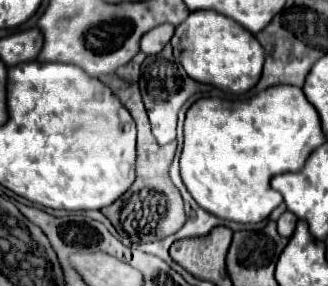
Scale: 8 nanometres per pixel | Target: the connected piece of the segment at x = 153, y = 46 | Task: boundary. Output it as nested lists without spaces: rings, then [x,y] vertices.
[[[169,23],[151,29],[151,31],[149,31],[147,35],[143,35],[143,39],[141,39],[141,53],[145,53],[145,55],[155,55],[155,53],[159,53],[159,51],[171,41],[173,31],[175,31],[175,27],[169,25]]]

